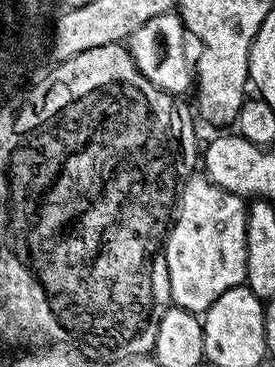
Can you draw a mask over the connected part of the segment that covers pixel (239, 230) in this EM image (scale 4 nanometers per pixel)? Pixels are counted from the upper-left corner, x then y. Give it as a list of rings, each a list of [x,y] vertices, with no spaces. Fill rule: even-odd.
[[[204,174],[187,180],[180,185],[175,215],[165,238],[167,274],[172,303],[188,312],[203,314],[219,294],[245,284],[249,210],[242,197],[215,186]]]

